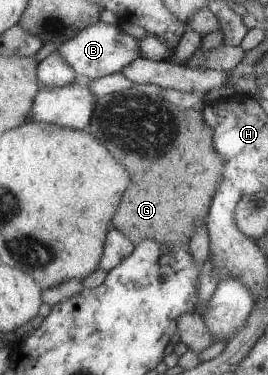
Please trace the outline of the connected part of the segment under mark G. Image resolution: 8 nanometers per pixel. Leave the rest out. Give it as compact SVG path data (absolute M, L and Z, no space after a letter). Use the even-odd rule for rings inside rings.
M128 88L98 99L92 119L83 130L100 139L106 145L106 149L116 149L110 153L118 163L126 167L126 173L130 173L130 189L126 189L126 195L122 197L122 203L112 219L112 227L120 229L124 235L130 235L130 241L135 246L142 239L168 247L188 245L194 235L192 229L202 225L202 221L206 221L210 213L210 204L222 181L224 171L224 160L214 149L213 131L204 121L203 112L184 109L158 96L150 96L134 88Z

